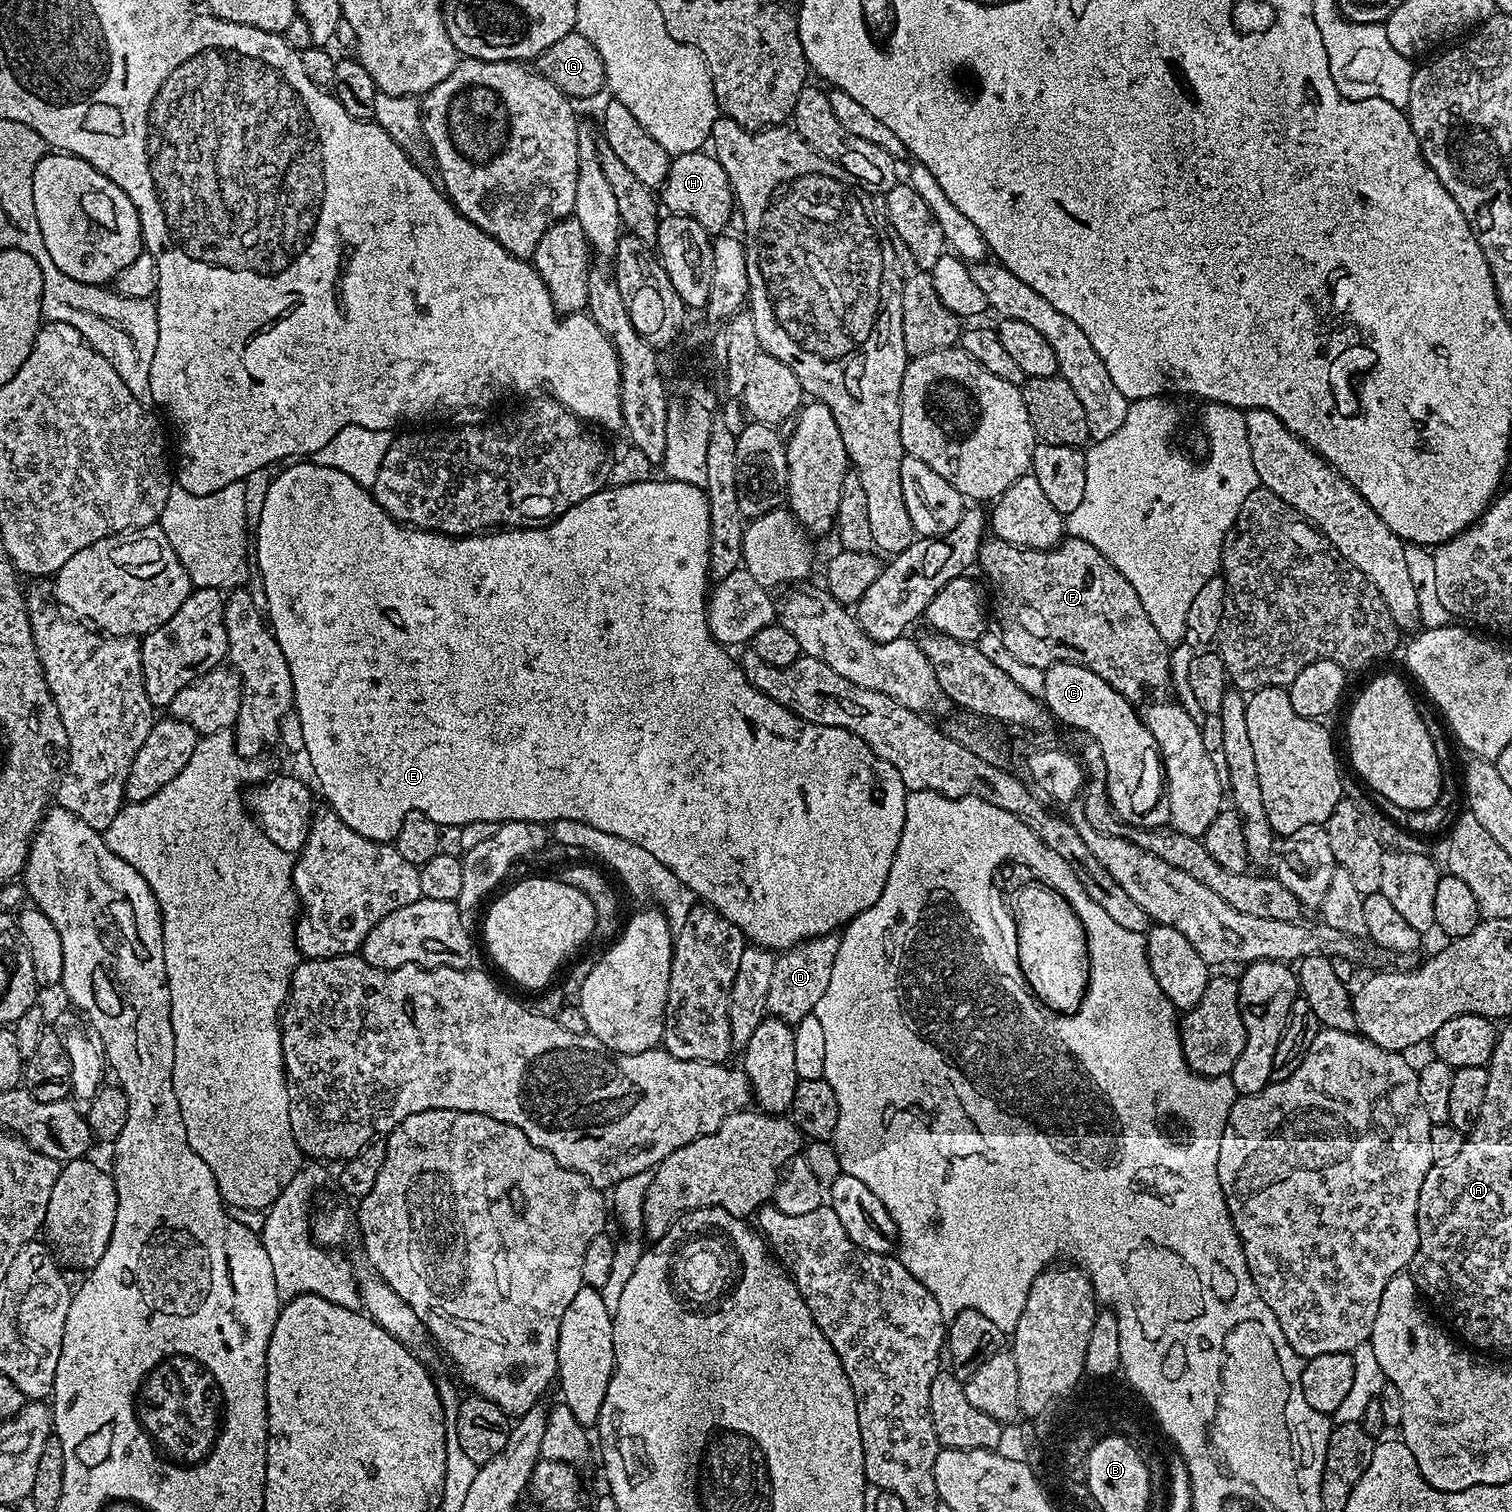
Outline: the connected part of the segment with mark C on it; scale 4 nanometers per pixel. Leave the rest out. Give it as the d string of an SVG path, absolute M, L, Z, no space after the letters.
M1051 664L1043 669L1044 686L1042 699L1045 708L1052 713L1057 721L1069 724L1069 729L1084 732L1097 740L1102 748L1102 756L1106 762L1106 786L1109 802L1116 815L1124 822L1140 828L1162 828L1169 823L1167 811L1152 812L1161 807L1166 796L1166 781L1164 778L1164 761L1161 760L1156 747L1154 734L1144 724L1141 713L1135 712L1133 701L1128 700L1118 690L1114 690L1105 680L1098 678L1094 670L1083 668L1077 664Z

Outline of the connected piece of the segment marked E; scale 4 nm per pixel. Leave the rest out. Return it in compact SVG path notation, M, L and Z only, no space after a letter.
M292 462L281 467L280 473L273 475L269 482L265 505L259 519L254 524L254 566L260 570L260 578L264 582L262 591L266 600L266 618L273 632L276 633L278 646L282 646L282 654L286 654L286 666L290 666L292 679L292 698L294 711L302 722L302 733L305 738L303 755L308 756L312 763L312 772L324 791L327 807L333 808L350 826L350 830L358 830L362 838L395 841L398 830L402 830L402 818L411 812L426 814L435 824L447 826L456 824L463 826L470 822L482 822L487 825L491 820L507 822L509 820L531 820L533 822L555 822L557 820L577 820L587 822L598 830L606 830L606 834L626 838L626 842L634 842L634 846L642 846L666 866L686 885L707 907L721 912L743 934L745 941L755 947L769 950L787 950L795 948L804 940L815 940L817 936L827 936L843 929L849 920L862 914L878 898L882 898L882 886L886 886L886 878L890 874L890 866L894 862L894 854L898 850L898 838L902 838L902 826L906 822L906 798L909 791L905 788L898 770L890 766L862 738L855 736L850 730L842 730L838 726L822 726L814 722L806 722L798 714L794 714L786 706L774 702L766 694L762 694L746 678L740 668L740 661L731 656L725 645L717 642L710 634L708 625L708 601L710 577L710 506L704 488L693 484L669 480L667 478L651 478L648 481L636 482L634 485L605 486L590 498L578 502L566 514L553 520L546 528L510 528L492 530L487 534L471 536L446 536L443 532L428 532L425 528L405 526L389 514L373 498L369 489L363 488L350 474L342 474L342 470L334 470L330 466L322 466L311 462Z

